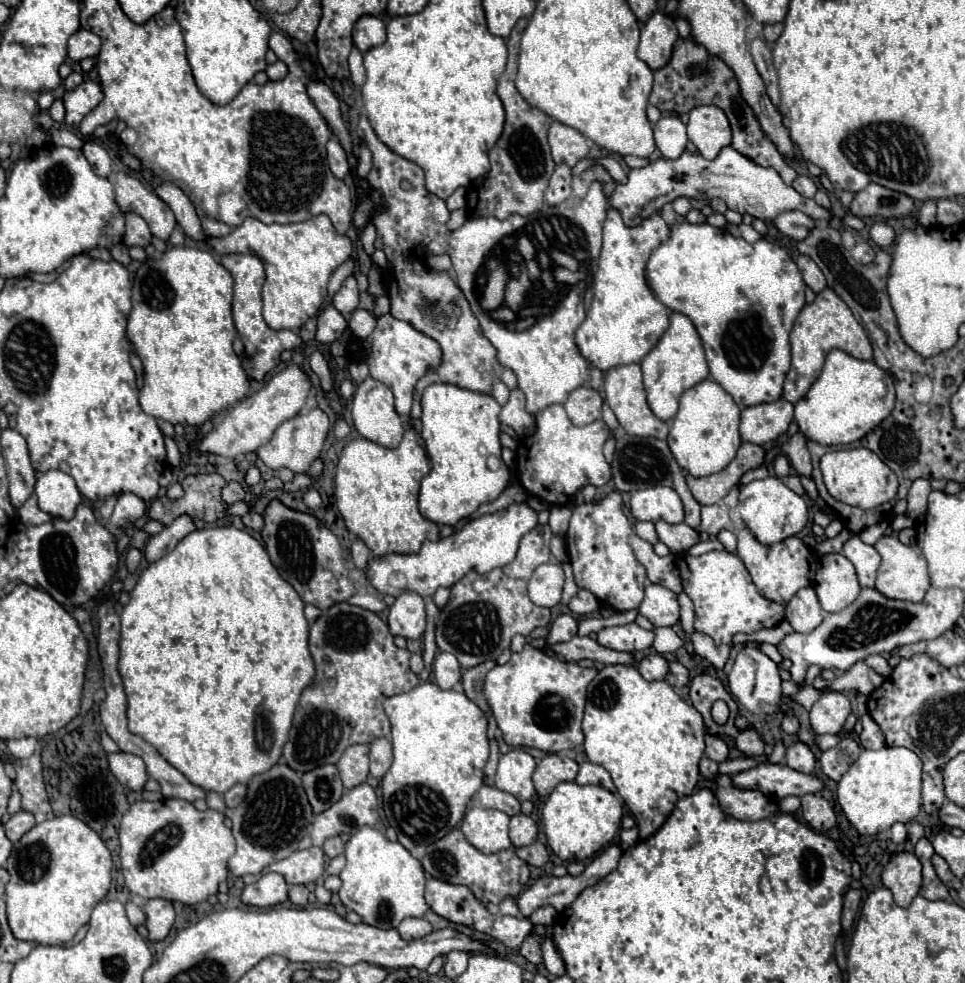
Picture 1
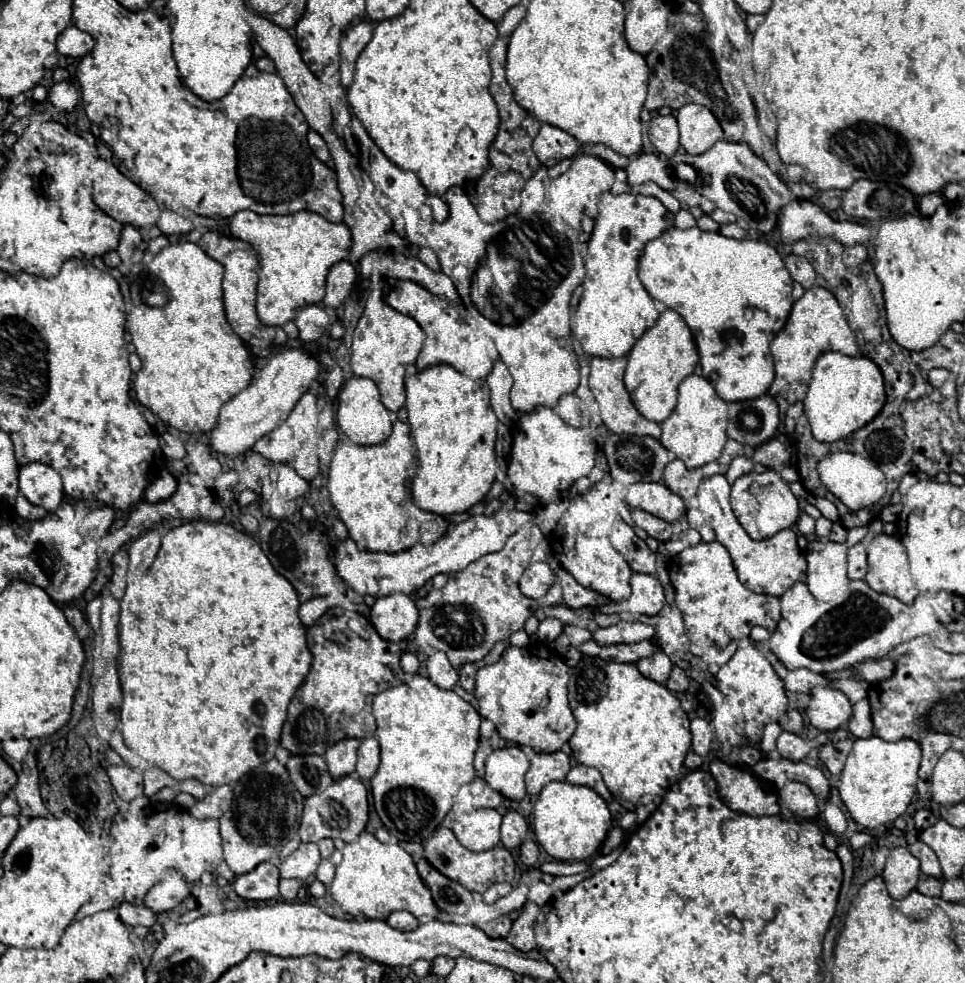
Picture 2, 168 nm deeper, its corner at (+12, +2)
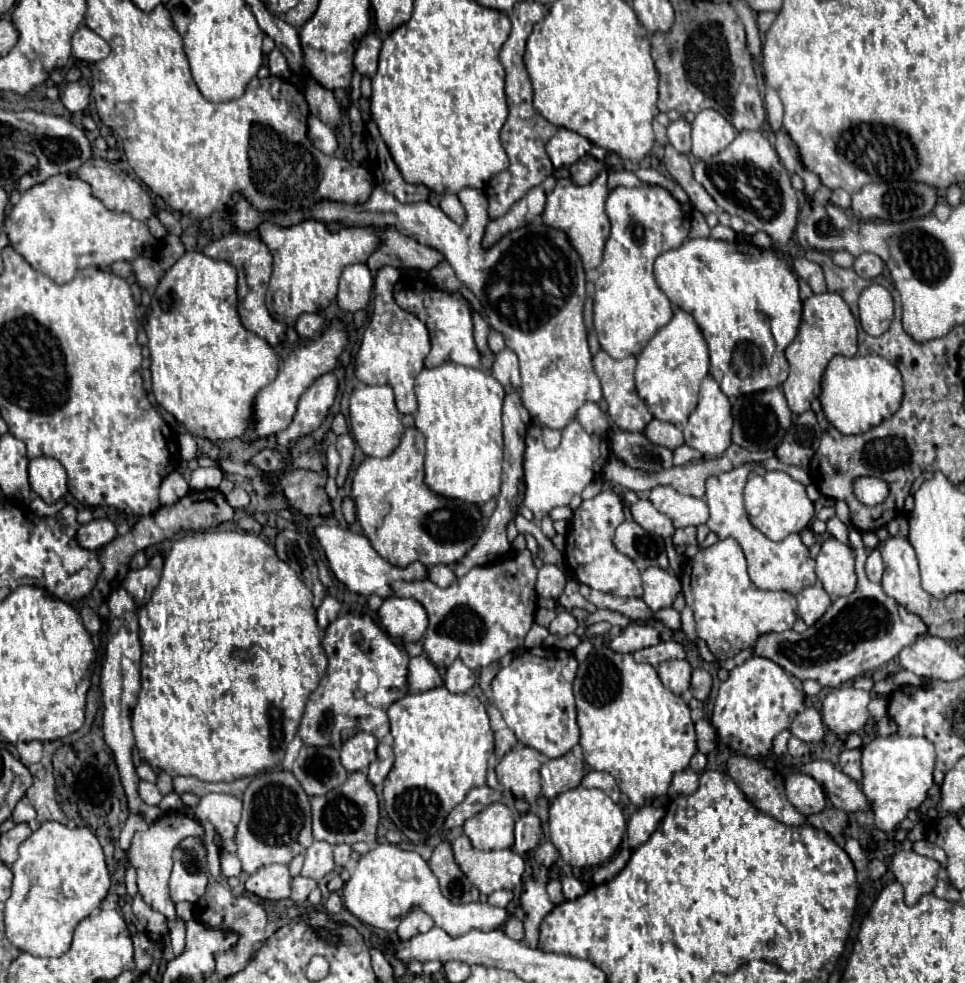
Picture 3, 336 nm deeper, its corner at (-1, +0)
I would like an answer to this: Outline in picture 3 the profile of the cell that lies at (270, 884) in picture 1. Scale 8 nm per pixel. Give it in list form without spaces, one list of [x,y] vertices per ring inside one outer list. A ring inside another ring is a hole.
[[[268,865],[260,867],[254,875],[248,877],[246,889],[260,899],[278,901],[290,897],[290,881],[292,877],[288,873],[288,865]]]

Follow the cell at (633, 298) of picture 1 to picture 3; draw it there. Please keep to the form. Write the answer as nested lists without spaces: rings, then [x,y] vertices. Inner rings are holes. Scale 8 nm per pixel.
[[[660,185],[652,187],[616,187],[610,191],[606,199],[606,213],[612,223],[612,233],[606,241],[602,263],[598,265],[598,281],[596,281],[596,295],[594,295],[594,329],[598,333],[600,347],[612,359],[626,359],[628,355],[638,355],[646,343],[654,337],[654,333],[664,327],[672,319],[672,307],[668,297],[656,285],[652,275],[652,265],[662,251],[670,251],[684,243],[690,233],[690,217],[680,209],[680,203]]]

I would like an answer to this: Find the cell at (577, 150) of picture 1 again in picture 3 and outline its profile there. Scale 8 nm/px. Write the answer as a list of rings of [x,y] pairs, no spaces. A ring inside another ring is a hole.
[[[558,129],[556,135],[546,143],[546,153],[552,159],[554,167],[570,167],[572,163],[576,163],[578,159],[582,159],[584,155],[588,155],[592,143],[568,129]]]

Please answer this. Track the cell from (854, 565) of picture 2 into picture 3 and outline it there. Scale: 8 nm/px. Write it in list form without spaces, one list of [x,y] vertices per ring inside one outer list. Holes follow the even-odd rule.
[[[874,549],[874,551],[870,551],[870,555],[868,555],[868,559],[866,559],[866,575],[868,575],[868,579],[870,579],[870,581],[880,583],[882,573],[884,573],[882,557],[880,557],[880,551],[878,551],[878,549]]]

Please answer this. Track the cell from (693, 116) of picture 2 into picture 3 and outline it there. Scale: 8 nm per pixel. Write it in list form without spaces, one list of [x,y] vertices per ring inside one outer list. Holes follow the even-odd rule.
[[[704,109],[692,123],[692,153],[696,159],[710,159],[736,139],[736,129],[714,109]]]

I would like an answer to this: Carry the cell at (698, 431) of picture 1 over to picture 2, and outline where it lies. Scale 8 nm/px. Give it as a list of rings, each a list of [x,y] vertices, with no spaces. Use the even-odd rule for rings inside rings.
[[[689,375],[679,385],[679,399],[671,415],[663,421],[663,433],[661,433],[661,445],[669,449],[677,459],[685,461],[687,467],[701,467],[705,463],[717,461],[717,457],[723,453],[723,447],[727,443],[727,401],[723,401],[713,385],[699,375]]]

